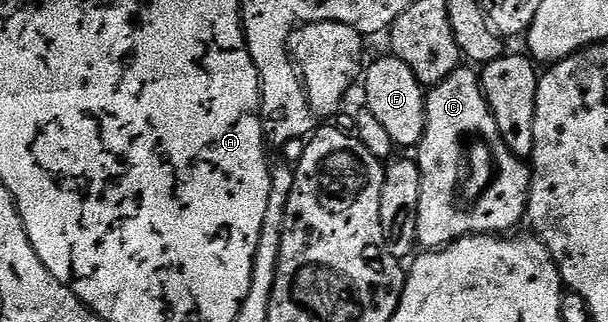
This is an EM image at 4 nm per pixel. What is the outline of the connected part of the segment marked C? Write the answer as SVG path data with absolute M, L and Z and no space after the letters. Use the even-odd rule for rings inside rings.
M462 65L457 68L457 70L453 71L447 78L443 81L439 81L438 83L432 84L428 88L427 94L425 96L425 132L423 133L423 137L421 138L419 146L415 151L415 158L417 163L420 165L422 172L421 177L421 188L419 189L419 217L417 218L417 242L420 244L422 248L425 249L440 249L442 247L447 247L449 244L454 243L456 239L464 239L466 235L495 235L498 237L504 236L506 233L513 233L517 226L520 223L524 224L527 219L527 212L529 209L529 190L531 189L531 185L533 184L533 173L530 167L530 164L526 162L524 159L517 158L516 155L506 154L505 158L505 167L498 166L496 168L495 174L493 176L492 183L486 189L485 194L481 196L481 198L477 199L476 202L472 204L473 207L470 211L460 211L457 208L457 195L459 199L459 179L457 183L457 179L453 174L457 171L457 154L461 151L461 142L464 141L465 135L477 135L473 137L480 137L485 141L494 141L500 140L501 134L499 133L499 125L495 121L495 117L493 116L493 108L489 106L489 98L485 96L485 91L481 87L481 76L478 74L476 70L472 66ZM437 170L441 175L429 175L429 171Z

